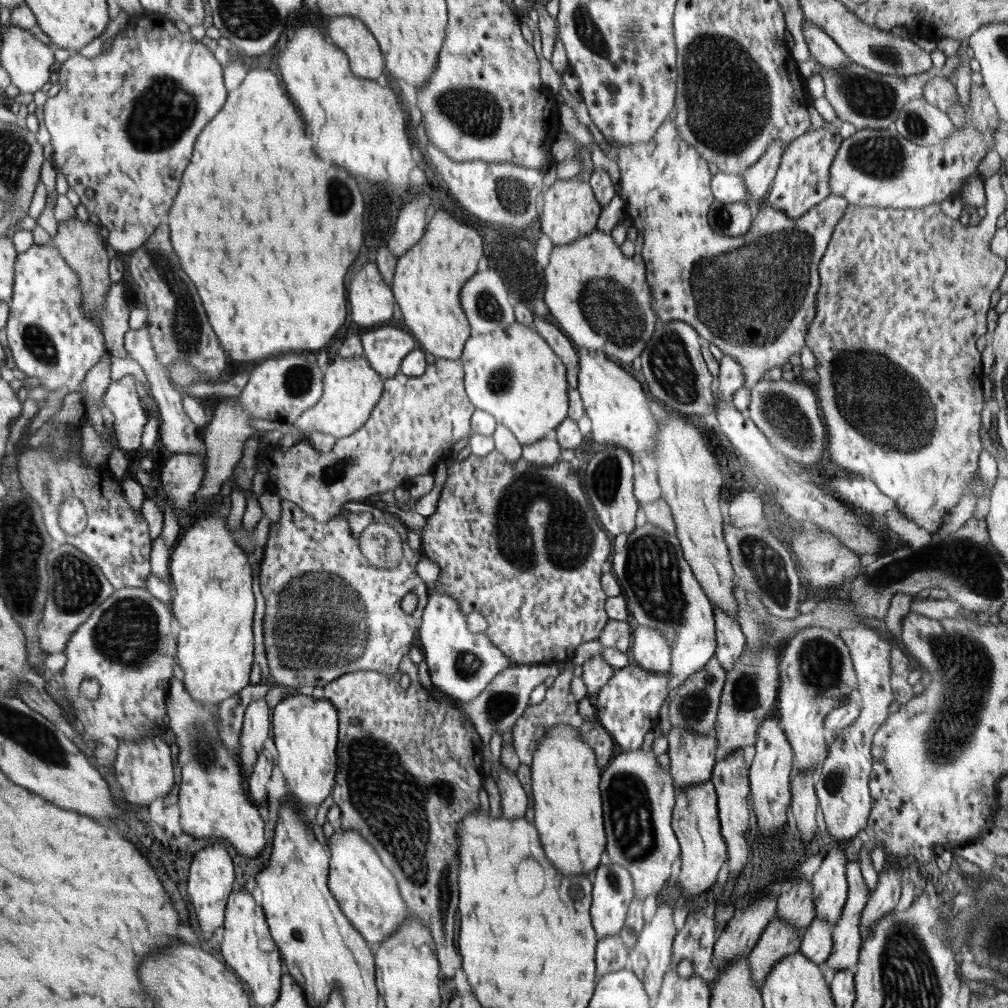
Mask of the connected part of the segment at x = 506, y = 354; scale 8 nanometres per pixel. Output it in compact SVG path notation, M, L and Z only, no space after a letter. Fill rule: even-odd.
M515 320L505 329L476 336L472 334L464 345L460 359L465 372L465 389L471 403L476 409L489 412L498 423L507 426L522 446L543 439L550 430L557 430L558 425L567 417L569 386L566 367L532 326Z

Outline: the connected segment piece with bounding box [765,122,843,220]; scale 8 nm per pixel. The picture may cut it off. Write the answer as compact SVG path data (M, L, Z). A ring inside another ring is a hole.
M826 122L825 126L822 129L811 128L785 147L780 167L765 200L774 210L780 210L794 220L831 194L830 166L843 139L839 133L839 123Z

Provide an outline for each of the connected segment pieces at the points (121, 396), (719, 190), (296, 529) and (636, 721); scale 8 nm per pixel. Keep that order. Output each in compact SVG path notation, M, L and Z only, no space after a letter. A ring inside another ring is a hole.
M134 375L123 376L120 380L113 381L102 396L102 405L114 418L115 442L124 451L141 447L144 425L149 417L134 383Z
M719 171L711 178L713 198L724 204L743 202L752 205L751 196L747 191L741 175Z
M281 500L280 522L271 524L269 537L263 547L259 580L262 594L266 598L264 646L269 673L274 682L294 688L315 688L326 686L348 672L372 670L388 676L394 674L402 657L409 654L414 644L428 602L427 584L416 574L416 565L424 555L422 550L406 546L403 549L404 558L398 567L372 567L361 553L358 540L351 537L346 516L339 514L330 521L316 522L290 500ZM410 592L418 596L418 604L414 613L405 614L400 608L400 602Z
M628 665L614 670L608 682L592 698L593 706L597 710L596 720L624 751L640 749L644 734L658 726L660 710L671 695L668 681L667 673L656 673L639 666Z

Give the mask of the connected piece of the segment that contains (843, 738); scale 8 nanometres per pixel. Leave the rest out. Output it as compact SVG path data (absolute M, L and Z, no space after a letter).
M864 626L843 628L839 636L849 649L859 684L857 689L861 694L862 708L859 715L844 727L837 737L830 732L825 733L828 745L827 757L823 760L815 779L815 792L831 838L837 844L846 844L850 838L863 835L864 829L869 824L870 811L873 807L871 791L868 788L873 765L871 746L873 734L889 717L888 708L894 702L890 682L892 674L890 651L893 647L890 640L874 628Z

